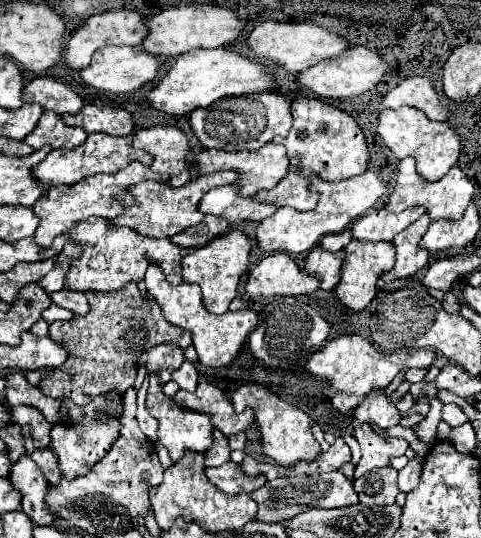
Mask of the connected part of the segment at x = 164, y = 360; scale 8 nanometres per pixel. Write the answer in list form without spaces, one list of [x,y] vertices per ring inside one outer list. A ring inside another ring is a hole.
[[[155,345],[139,357],[139,365],[147,365],[147,369],[157,371],[159,377],[169,377],[183,361],[183,349],[177,349],[175,345]]]

